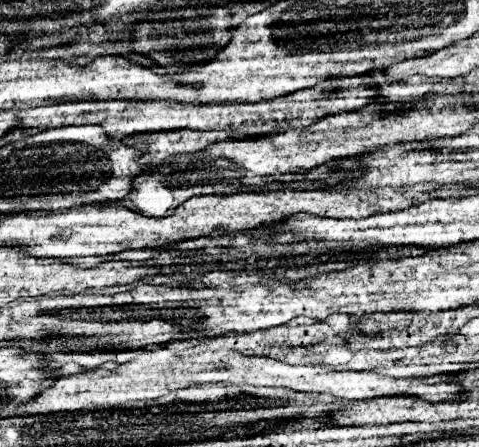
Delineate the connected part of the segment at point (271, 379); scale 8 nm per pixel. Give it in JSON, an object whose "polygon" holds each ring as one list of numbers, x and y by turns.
{"polygon":[[153,344,141,350,137,360,131,362,131,374,121,366,117,374,73,374,61,376,55,380,53,388,49,386,43,394,27,400,19,406,19,414,49,414,49,412,65,412,93,406,109,406,109,404,127,404,127,402,145,402,155,400,171,390,187,388,191,384,205,382,233,382,233,384,253,384,253,386,283,386,297,392,325,392,345,400,365,400,377,396,393,396,393,394,413,394,427,402,443,402,453,400,459,394,459,386,451,382,427,382,421,378,389,378,373,372,355,372,345,370,345,374,305,374,305,366,287,366,273,358,261,356,245,356,233,350,217,350,217,352,201,352,193,356,175,356,169,354,169,348]]}

